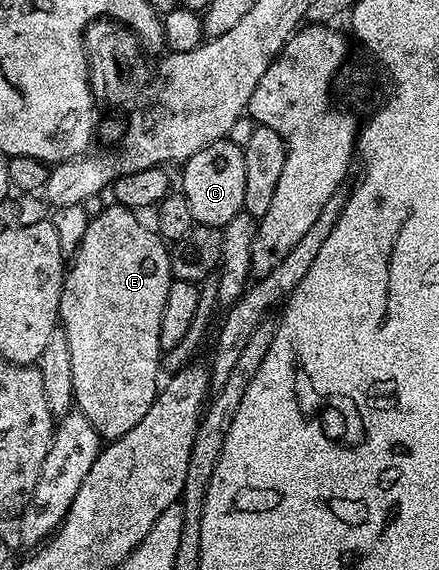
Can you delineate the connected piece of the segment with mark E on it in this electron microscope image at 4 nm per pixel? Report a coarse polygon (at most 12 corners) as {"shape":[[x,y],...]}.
{"shape":[[114,203],[66,266],[78,412],[133,431],[161,388],[168,242]]}

